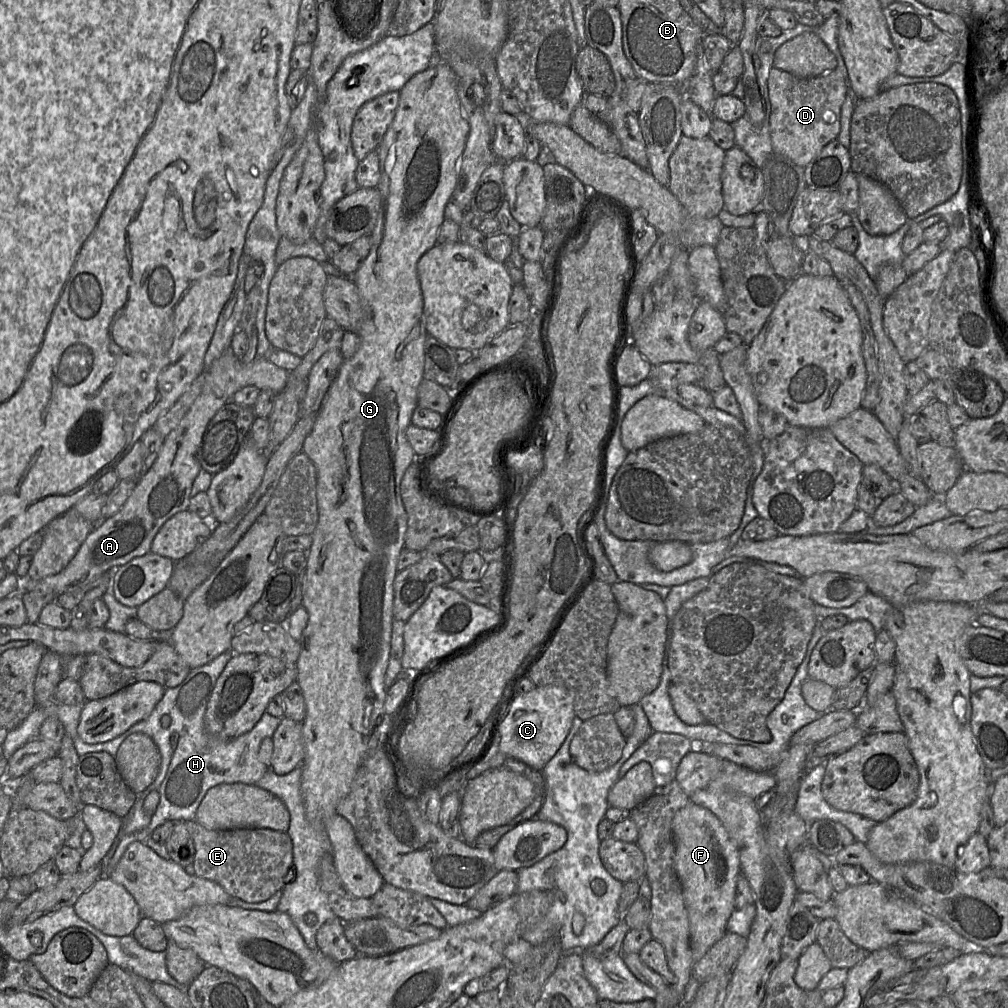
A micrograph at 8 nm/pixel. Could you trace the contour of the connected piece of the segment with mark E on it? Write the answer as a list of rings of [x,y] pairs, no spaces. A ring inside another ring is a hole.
[[[195,819],[186,821],[186,825],[195,845],[195,875],[219,884],[233,898],[248,903],[262,902],[289,882],[293,844],[286,832],[271,829],[209,830]]]

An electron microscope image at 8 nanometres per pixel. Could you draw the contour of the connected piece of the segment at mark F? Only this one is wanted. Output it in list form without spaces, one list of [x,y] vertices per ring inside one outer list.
[[[691,801],[675,813],[671,829],[675,844],[675,870],[689,919],[692,958],[698,961],[727,932],[727,921],[735,910],[739,853],[715,814]]]

